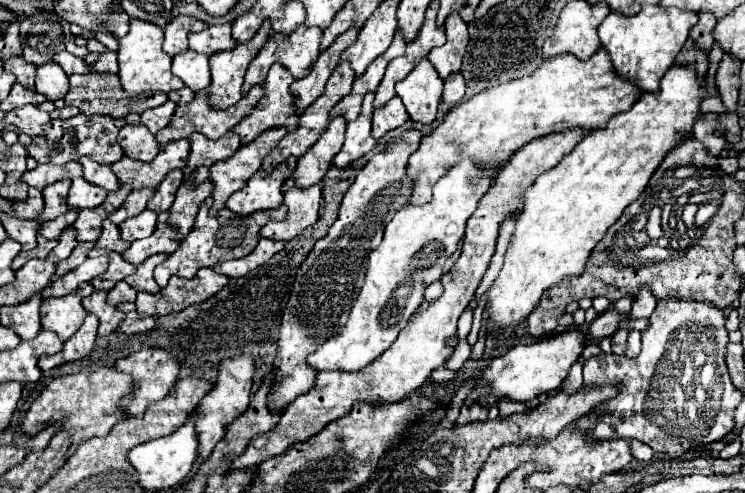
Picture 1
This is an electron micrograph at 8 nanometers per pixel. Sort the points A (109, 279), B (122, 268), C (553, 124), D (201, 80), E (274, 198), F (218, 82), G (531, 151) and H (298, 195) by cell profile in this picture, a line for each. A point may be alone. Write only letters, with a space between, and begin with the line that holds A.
A B
C
D
E
F
G
H

